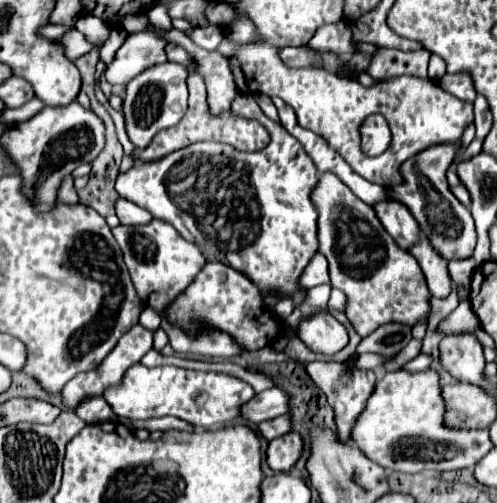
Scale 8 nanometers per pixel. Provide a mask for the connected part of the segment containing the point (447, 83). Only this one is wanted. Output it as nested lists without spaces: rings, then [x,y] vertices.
[[[457,72],[457,74],[445,74],[439,80],[439,86],[445,88],[449,94],[473,102],[475,100],[475,88],[473,88],[473,78],[467,72]]]

